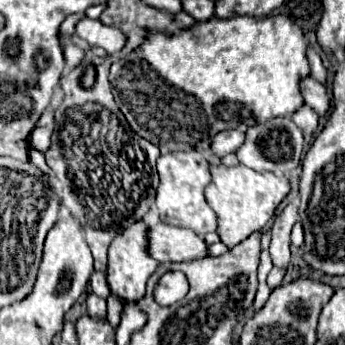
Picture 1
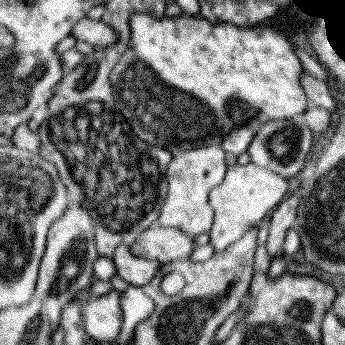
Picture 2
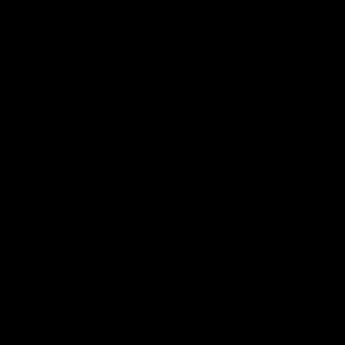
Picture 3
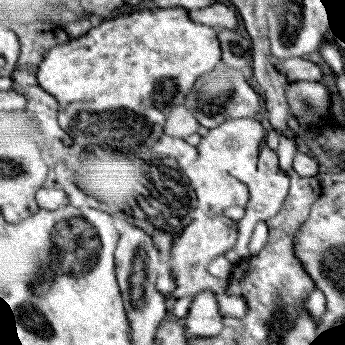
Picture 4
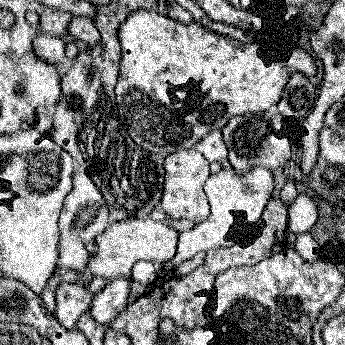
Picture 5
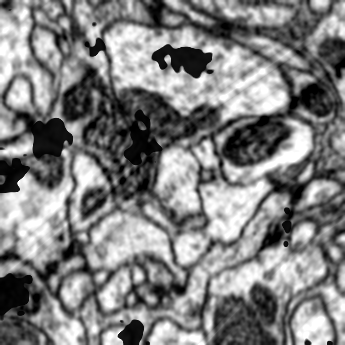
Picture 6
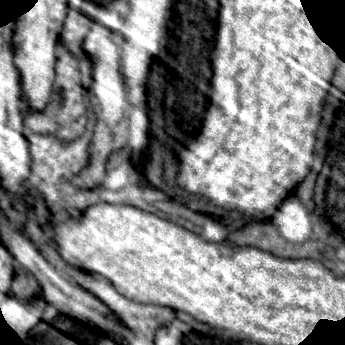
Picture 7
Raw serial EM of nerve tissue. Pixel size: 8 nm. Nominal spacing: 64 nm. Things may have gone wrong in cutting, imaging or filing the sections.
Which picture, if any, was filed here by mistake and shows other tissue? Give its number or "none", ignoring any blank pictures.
7

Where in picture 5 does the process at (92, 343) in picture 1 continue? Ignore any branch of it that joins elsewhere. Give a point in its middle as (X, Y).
(107, 306)

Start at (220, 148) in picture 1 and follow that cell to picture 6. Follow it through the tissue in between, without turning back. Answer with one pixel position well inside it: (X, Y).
(208, 159)

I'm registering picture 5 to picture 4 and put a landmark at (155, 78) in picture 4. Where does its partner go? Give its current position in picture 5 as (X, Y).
(217, 97)

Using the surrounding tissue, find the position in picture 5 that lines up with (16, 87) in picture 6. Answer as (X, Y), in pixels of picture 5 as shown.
(17, 87)

